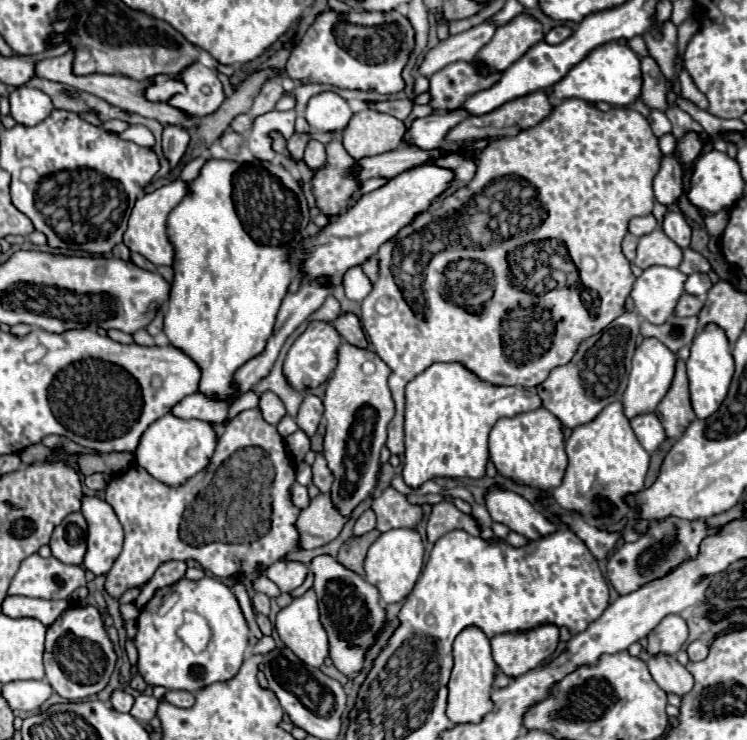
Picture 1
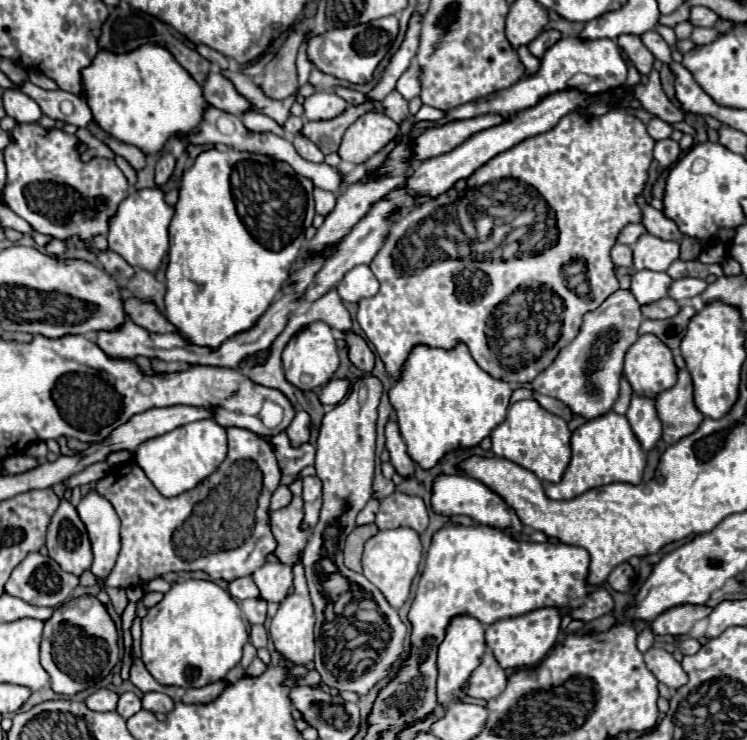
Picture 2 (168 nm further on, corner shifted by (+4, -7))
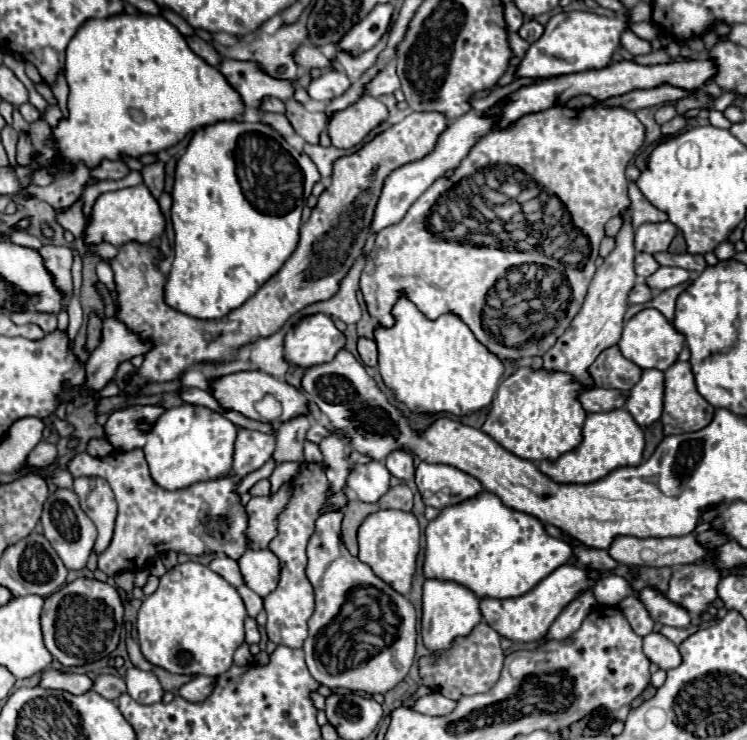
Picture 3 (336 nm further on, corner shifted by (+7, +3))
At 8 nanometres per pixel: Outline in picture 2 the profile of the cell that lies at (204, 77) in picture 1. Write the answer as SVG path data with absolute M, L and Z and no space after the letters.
M210 72L206 82L202 84L202 90L204 90L206 102L214 108L226 110L230 114L242 114L250 110L250 104L246 102L246 98L242 98L222 74Z

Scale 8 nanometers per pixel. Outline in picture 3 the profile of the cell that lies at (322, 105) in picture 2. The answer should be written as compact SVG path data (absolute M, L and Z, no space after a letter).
M323 70L319 78L313 78L307 92L313 100L323 100L323 102L331 102L337 96L341 96L343 92L347 92L347 88L351 86L351 80L347 78L345 72L341 70Z

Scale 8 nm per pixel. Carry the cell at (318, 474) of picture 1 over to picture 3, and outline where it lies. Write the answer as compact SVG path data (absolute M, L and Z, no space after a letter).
M301 464L297 478L291 480L293 494L285 504L285 510L277 518L277 536L271 540L269 550L281 560L281 578L277 588L263 598L267 612L267 638L275 644L289 648L301 648L307 638L307 620L315 610L315 596L311 582L305 576L307 568L307 542L315 530L315 520L321 516L331 496L331 484L323 472L323 464Z

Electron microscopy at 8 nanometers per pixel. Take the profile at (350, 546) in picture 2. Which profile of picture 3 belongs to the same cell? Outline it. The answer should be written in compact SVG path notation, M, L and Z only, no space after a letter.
M351 498L345 508L343 508L343 526L341 526L341 536L347 546L347 550L357 556L357 528L363 522L363 518L371 512L377 512L379 504L363 504L361 500Z

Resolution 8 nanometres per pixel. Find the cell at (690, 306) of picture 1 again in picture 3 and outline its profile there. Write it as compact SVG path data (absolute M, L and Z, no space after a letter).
M637 280L635 288L631 288L631 292L629 292L627 302L629 302L629 304L643 304L643 302L647 302L647 300L651 300L651 298L653 298L651 288L649 288L643 280Z

